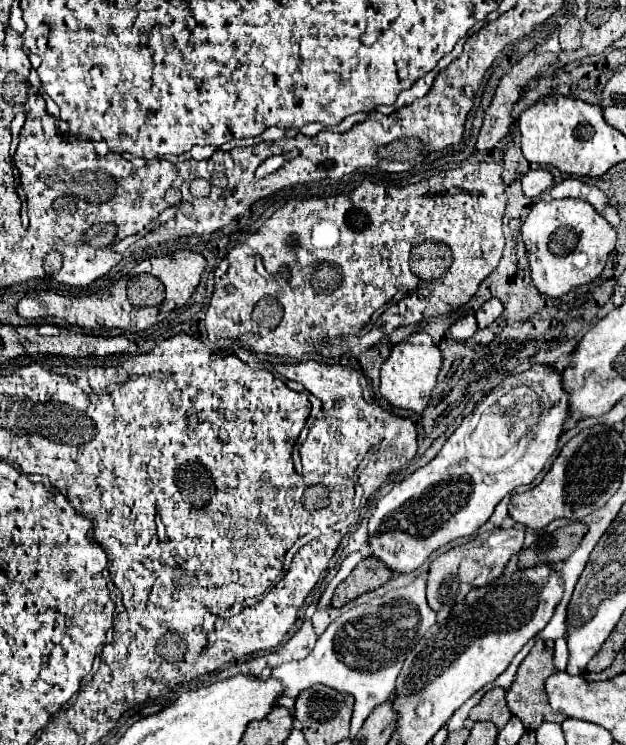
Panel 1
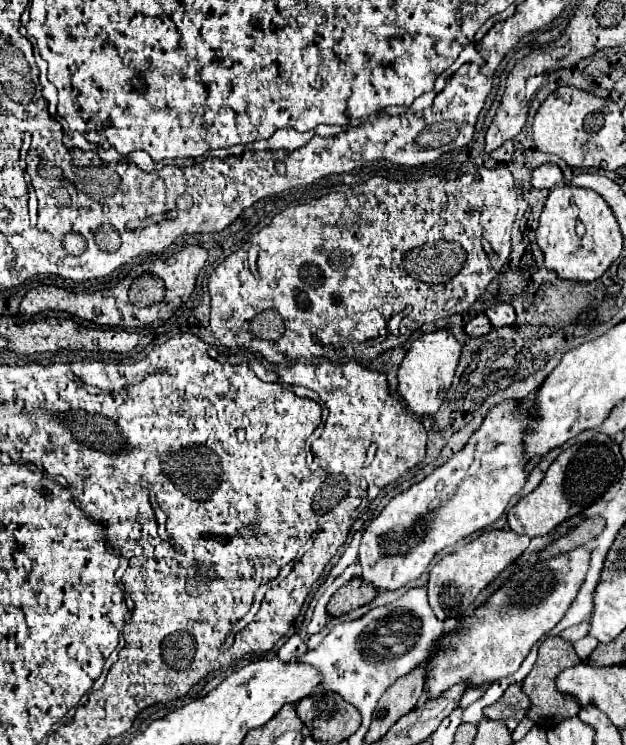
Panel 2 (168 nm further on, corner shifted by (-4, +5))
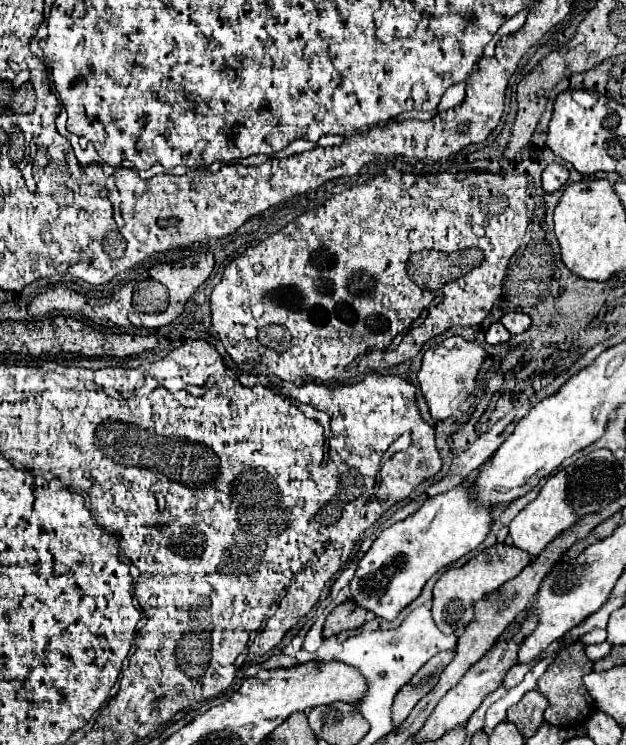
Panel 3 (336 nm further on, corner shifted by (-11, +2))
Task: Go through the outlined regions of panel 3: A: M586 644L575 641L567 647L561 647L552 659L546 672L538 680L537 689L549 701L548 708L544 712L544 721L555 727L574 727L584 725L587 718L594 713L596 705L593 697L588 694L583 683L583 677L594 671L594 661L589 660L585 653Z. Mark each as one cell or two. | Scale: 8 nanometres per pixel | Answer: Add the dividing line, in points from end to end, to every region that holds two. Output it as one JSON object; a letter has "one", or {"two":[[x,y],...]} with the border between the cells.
{"A":"one"}

